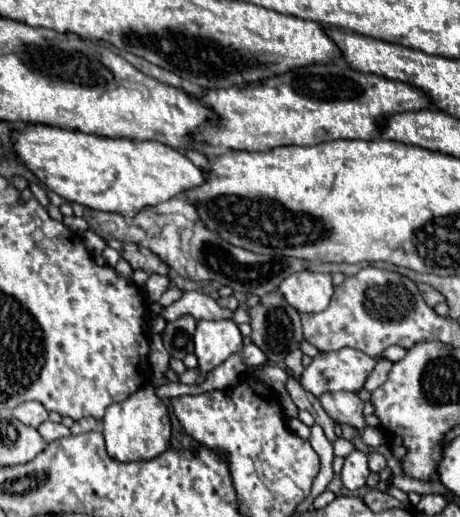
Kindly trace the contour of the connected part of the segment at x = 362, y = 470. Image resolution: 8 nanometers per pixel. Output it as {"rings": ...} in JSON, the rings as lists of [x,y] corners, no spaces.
{"rings":[[[354,451],[346,457],[344,461],[344,467],[342,467],[342,483],[356,491],[360,487],[366,485],[366,479],[370,475],[370,469],[368,469],[368,457],[362,453],[362,451]]]}

